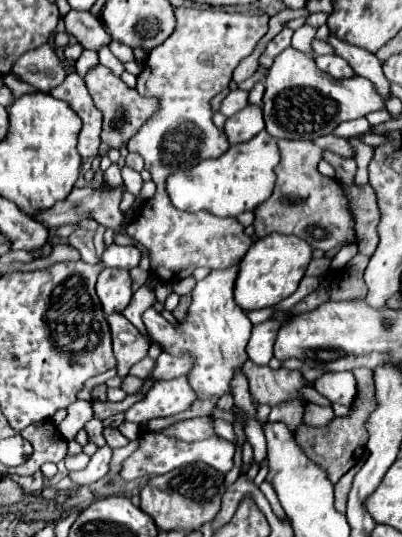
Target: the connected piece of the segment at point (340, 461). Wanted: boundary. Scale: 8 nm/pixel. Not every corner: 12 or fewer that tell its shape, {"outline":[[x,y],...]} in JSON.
{"outline":[[354,370],[358,402],[324,428],[300,426],[298,444],[336,484],[364,454],[374,380]]}

